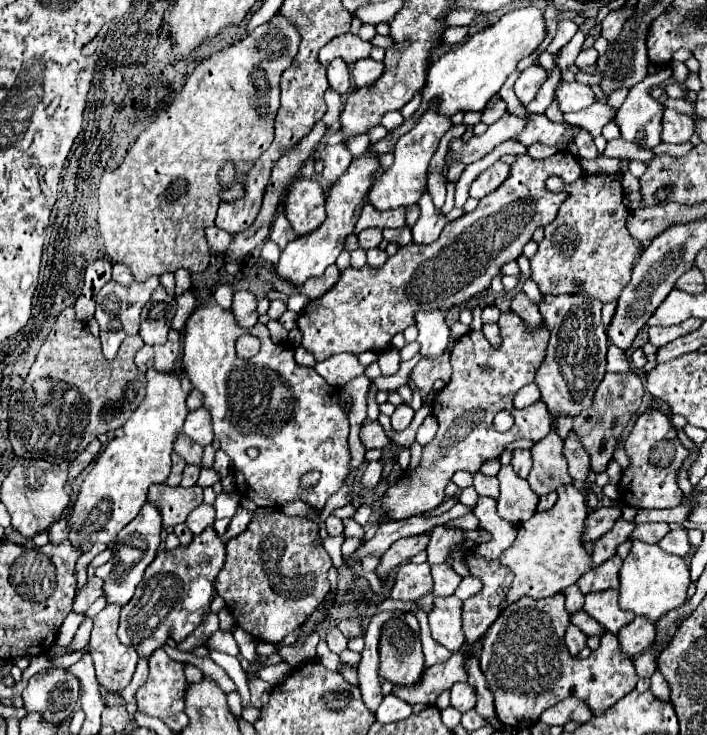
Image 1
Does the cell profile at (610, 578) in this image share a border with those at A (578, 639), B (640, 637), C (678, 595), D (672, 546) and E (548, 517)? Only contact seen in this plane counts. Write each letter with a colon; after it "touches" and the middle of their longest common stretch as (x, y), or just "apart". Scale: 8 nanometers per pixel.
A: apart
B: apart
C: touches (618, 574)
D: apart
E: touches (583, 573)

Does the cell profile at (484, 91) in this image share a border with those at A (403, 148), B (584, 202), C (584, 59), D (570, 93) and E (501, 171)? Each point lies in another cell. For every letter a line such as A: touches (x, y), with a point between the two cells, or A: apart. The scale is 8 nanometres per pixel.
A: touches (413, 125)
B: apart
C: apart
D: apart
E: apart

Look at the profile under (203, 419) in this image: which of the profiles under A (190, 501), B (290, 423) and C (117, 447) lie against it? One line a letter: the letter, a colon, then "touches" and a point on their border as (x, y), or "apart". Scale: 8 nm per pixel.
A: apart
B: touches (210, 421)
C: touches (184, 420)

